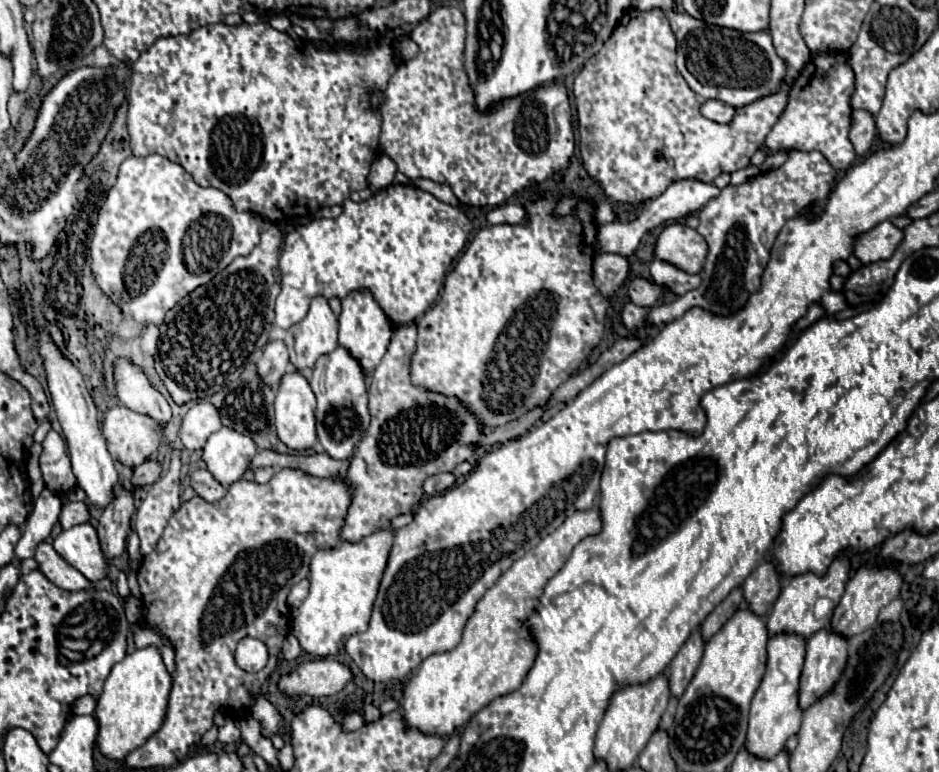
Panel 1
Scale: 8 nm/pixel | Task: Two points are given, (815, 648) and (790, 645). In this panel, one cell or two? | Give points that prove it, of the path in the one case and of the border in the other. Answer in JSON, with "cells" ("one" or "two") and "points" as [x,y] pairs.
{"cells":"two","points":[[803,712],[799,706],[798,693],[799,680],[805,663],[806,642]]}

